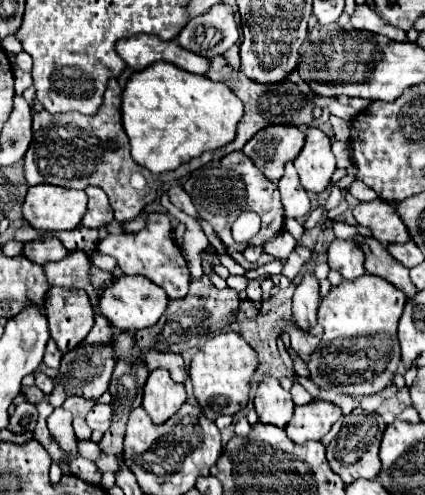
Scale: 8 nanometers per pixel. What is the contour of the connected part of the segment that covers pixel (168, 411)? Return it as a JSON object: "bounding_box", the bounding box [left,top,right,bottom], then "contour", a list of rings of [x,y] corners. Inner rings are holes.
{"bounding_box":[143,369,185,425],"contour":[[[155,369],[151,371],[145,393],[143,393],[143,409],[151,417],[153,423],[161,425],[171,415],[179,411],[179,407],[185,403],[185,387],[181,383],[173,383],[169,371]]]}

